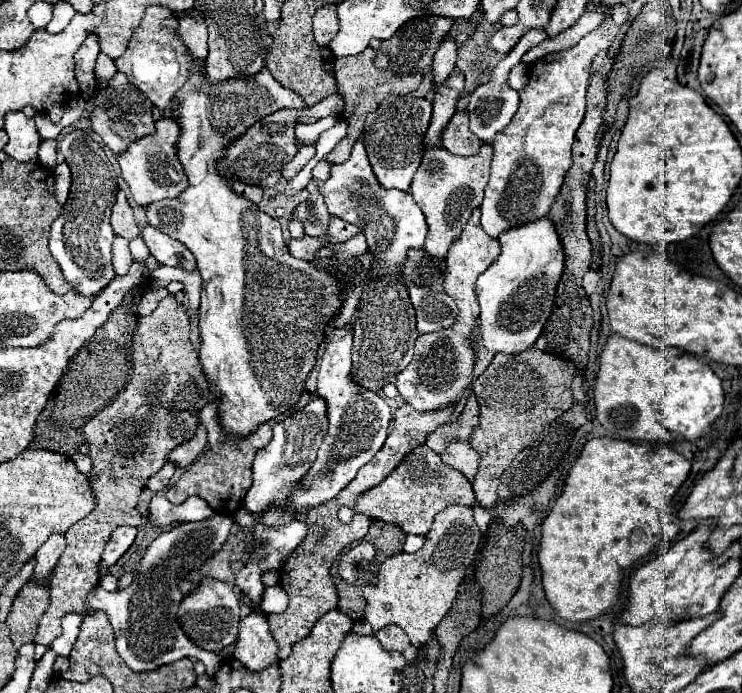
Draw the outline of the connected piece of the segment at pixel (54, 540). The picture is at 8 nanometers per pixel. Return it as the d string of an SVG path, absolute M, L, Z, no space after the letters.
M55 533L51 535L43 545L41 549L35 553L35 573L33 573L33 581L37 583L45 583L47 575L53 571L53 567L57 565L61 553L65 551L65 537Z

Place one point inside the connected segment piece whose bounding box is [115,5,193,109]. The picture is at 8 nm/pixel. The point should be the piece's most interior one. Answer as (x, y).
(155, 61)

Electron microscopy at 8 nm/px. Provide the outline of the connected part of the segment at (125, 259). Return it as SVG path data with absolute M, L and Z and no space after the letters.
M115 237L113 241L113 271L115 275L127 275L133 259L129 253L129 241L123 237Z

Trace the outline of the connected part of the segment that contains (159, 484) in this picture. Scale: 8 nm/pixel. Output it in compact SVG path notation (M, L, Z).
M165 463L163 469L157 471L157 473L147 481L147 489L151 489L153 493L159 493L159 491L167 489L173 473L175 473L175 465L173 465L173 463Z

